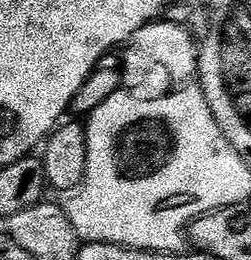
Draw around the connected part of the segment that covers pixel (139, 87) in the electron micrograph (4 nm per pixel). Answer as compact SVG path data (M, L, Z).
M165 20L148 23L128 39L122 68L123 89L136 100L156 100L187 85L199 69L199 49L186 26Z

